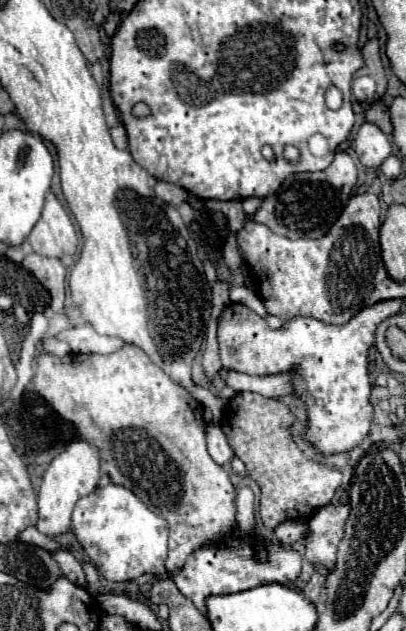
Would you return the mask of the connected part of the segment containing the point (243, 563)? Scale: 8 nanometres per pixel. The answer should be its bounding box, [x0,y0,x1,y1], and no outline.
[173,487,301,615]

